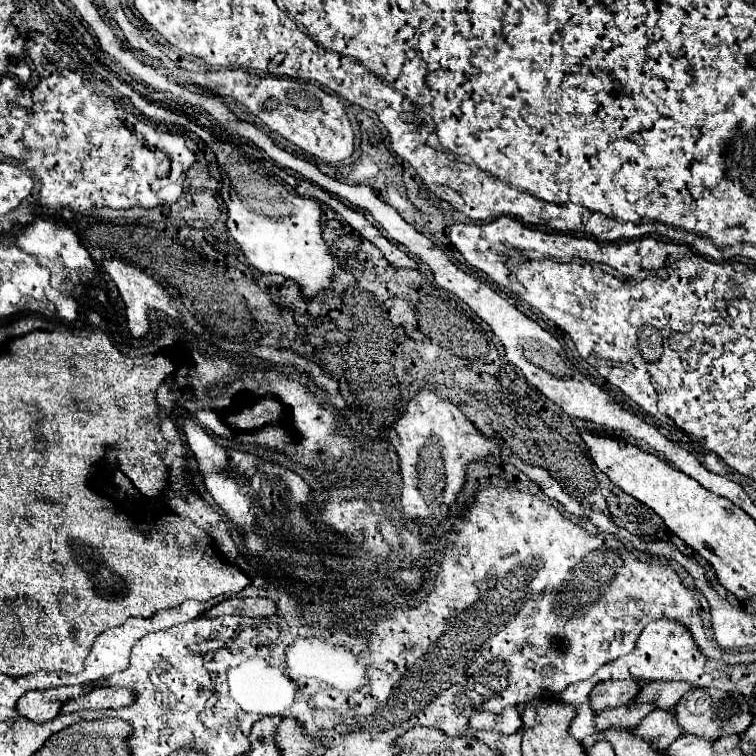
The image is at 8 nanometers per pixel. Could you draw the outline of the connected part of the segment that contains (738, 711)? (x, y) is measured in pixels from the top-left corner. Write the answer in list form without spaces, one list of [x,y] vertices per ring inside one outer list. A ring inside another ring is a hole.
[[[706,689],[710,705],[704,713],[694,715],[686,707],[686,697],[674,707],[674,715],[682,733],[706,737],[716,741],[722,735],[740,735],[752,723],[748,703],[738,693],[724,693],[720,689]]]

